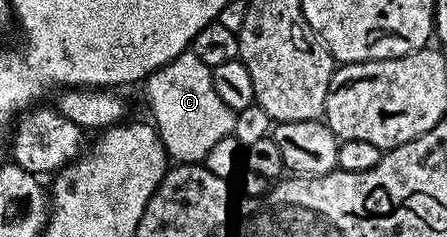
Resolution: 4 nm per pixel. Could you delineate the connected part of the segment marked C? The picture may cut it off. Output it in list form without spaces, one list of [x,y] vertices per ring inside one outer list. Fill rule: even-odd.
[[[186,52],[175,56],[175,60],[163,64],[144,79],[145,98],[153,113],[152,125],[157,127],[165,153],[174,163],[204,163],[208,150],[233,133],[236,113],[219,100],[215,84],[211,84],[212,75],[213,67],[203,64],[203,60],[192,52]]]

